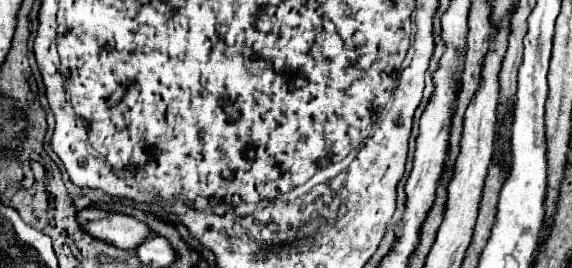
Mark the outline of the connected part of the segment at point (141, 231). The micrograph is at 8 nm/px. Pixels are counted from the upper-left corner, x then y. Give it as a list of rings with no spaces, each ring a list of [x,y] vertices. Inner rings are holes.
[[[86,207],[78,211],[76,221],[94,239],[112,243],[114,247],[126,251],[132,251],[134,247],[138,247],[138,243],[142,243],[142,239],[148,237],[146,223],[136,221],[130,215],[108,213],[96,207]]]

